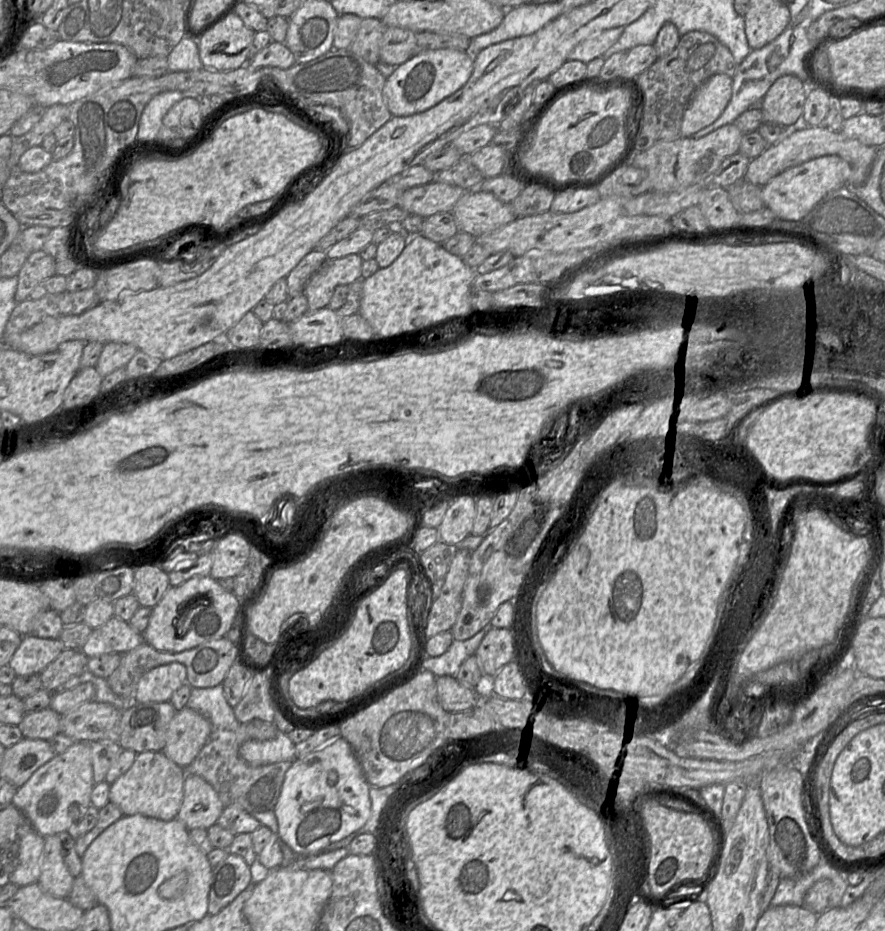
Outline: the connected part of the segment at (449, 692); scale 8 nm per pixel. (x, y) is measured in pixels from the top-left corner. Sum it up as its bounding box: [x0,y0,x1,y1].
[436,676,479,713]

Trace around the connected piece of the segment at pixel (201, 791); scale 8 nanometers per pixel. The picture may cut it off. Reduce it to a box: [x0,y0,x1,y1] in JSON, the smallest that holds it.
[177,774,224,830]

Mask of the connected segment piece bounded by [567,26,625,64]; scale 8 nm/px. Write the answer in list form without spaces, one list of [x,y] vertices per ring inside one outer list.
[[[625,27],[604,30],[580,42],[569,54],[567,60],[589,63],[603,54],[620,38]]]

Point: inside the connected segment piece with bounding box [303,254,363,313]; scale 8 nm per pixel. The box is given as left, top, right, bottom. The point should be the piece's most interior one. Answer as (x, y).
(319, 289)

